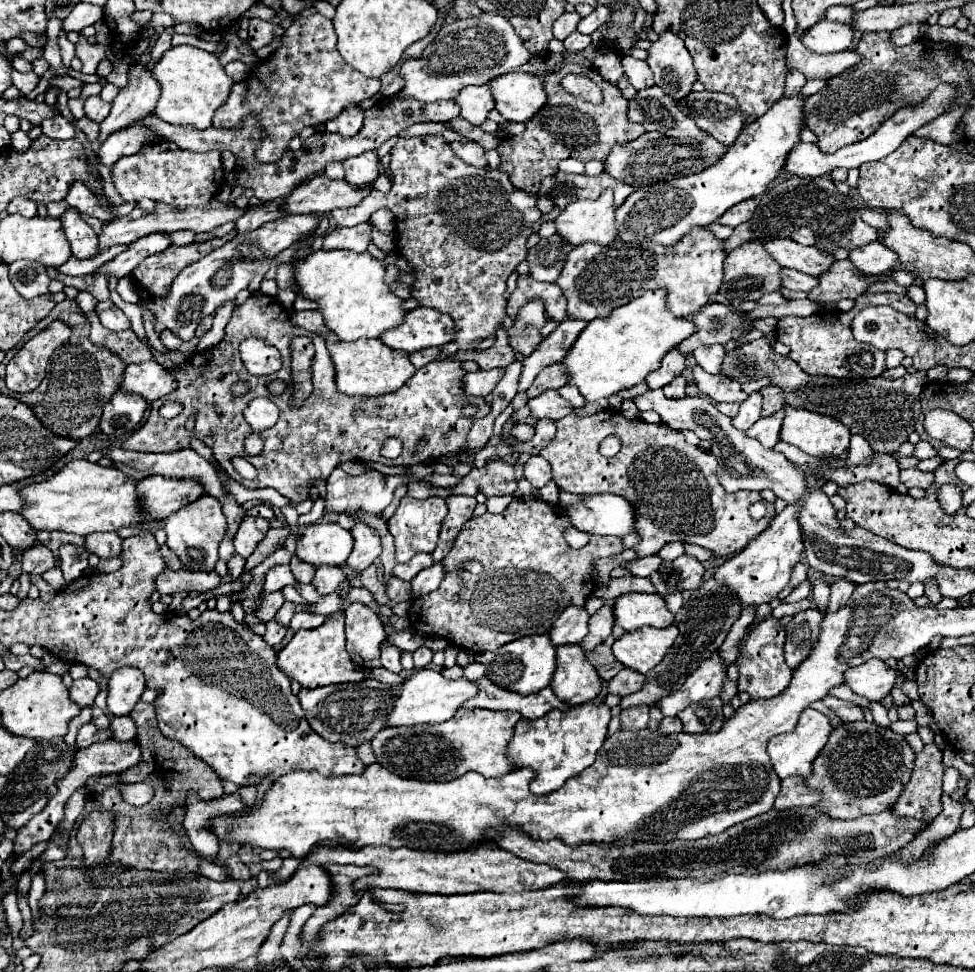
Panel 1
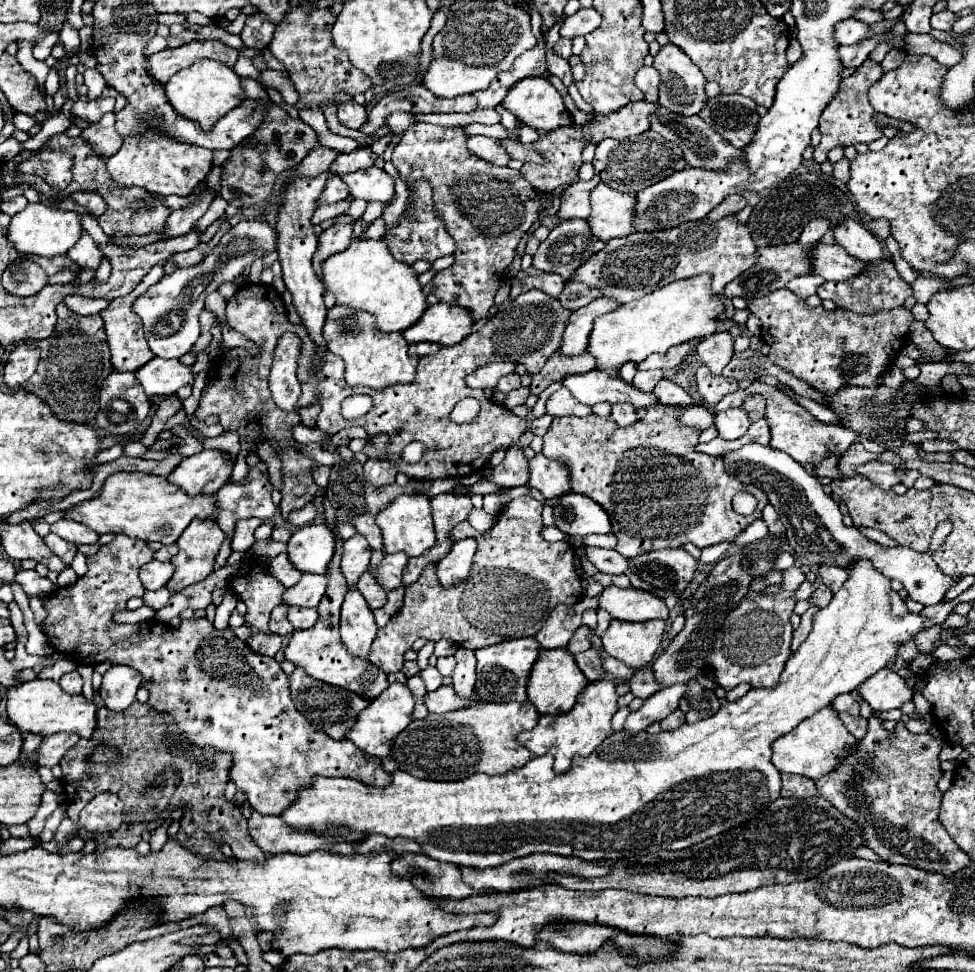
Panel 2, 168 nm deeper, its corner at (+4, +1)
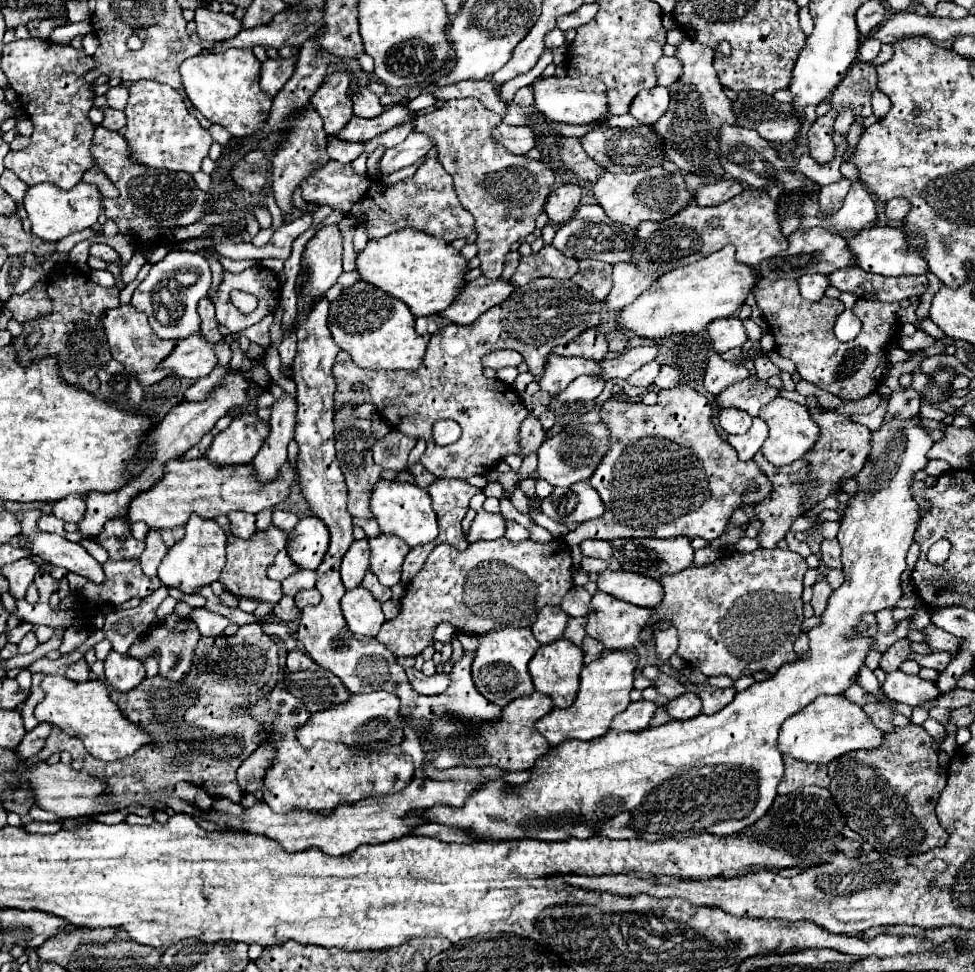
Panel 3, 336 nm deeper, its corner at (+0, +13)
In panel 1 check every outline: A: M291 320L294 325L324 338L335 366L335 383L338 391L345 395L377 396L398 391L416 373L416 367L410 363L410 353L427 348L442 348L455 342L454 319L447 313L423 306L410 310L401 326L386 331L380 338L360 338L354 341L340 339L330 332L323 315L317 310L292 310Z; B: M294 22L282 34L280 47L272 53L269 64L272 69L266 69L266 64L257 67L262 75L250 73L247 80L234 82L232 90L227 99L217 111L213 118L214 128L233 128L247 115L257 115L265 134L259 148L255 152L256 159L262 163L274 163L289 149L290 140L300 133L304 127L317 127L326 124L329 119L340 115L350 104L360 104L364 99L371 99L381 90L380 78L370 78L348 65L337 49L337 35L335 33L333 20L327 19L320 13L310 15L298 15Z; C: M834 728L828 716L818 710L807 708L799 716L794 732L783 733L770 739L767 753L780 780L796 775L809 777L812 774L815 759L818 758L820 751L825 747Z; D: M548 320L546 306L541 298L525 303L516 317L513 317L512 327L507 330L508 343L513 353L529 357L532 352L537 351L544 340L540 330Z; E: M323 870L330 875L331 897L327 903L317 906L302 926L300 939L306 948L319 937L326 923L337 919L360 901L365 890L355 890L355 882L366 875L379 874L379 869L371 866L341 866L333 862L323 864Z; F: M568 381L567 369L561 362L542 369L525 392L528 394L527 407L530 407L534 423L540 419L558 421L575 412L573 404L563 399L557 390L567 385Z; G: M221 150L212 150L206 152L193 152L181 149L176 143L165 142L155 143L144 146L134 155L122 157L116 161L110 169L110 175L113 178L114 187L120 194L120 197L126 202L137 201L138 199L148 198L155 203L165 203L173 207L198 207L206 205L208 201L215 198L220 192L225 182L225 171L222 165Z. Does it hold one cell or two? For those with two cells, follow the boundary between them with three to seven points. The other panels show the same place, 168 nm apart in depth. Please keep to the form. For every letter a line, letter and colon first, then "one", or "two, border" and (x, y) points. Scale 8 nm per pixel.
A: two, border (379, 339), (394, 349), (405, 350), (409, 353)
B: one
C: one
D: one
E: one
F: two, border (556, 390), (548, 389), (537, 396), (529, 398)
G: one

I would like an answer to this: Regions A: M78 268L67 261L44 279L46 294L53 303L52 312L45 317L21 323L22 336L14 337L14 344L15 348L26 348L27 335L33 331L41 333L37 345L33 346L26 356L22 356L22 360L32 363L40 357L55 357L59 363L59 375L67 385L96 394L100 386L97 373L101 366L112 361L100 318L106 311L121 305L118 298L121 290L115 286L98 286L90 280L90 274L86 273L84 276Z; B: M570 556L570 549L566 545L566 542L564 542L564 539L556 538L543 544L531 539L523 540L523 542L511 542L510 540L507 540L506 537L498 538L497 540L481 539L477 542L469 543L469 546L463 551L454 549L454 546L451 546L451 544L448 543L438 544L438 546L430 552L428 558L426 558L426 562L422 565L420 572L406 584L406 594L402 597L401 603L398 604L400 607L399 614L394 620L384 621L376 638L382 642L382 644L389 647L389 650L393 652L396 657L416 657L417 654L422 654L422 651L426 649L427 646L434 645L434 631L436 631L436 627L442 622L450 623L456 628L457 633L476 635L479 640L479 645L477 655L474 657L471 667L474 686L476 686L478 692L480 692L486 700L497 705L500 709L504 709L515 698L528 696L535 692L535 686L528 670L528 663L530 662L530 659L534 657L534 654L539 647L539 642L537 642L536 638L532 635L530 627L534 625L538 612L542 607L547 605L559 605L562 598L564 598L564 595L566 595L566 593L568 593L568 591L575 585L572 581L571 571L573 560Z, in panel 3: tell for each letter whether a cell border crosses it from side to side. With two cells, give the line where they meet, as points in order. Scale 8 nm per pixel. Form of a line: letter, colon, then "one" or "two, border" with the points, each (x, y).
A: one
B: two, border (529, 627), (501, 627), (482, 633), (478, 637)

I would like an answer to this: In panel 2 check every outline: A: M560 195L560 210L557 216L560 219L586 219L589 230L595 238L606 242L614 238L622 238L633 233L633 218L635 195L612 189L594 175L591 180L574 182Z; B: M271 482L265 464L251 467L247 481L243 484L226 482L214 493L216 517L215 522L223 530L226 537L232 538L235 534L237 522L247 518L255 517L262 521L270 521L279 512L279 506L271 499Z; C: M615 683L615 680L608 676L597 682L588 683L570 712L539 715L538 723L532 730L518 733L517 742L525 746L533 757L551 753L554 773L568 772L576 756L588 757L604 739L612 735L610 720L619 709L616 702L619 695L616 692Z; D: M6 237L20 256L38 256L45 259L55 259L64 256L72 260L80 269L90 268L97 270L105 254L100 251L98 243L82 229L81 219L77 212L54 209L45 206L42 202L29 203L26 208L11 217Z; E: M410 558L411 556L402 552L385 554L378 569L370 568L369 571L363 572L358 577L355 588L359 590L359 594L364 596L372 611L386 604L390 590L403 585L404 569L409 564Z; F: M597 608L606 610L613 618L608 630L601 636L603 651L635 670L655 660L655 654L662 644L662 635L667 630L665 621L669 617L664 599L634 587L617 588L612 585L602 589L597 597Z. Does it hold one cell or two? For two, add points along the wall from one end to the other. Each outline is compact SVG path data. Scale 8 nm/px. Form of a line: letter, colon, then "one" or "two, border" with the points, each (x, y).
A: two, border (601, 181), (590, 192), (588, 199), (590, 213), (584, 218)
B: one
C: one
D: two, border (83, 229), (76, 241), (67, 253)
E: two, border (369, 570), (375, 581), (388, 591)
F: two, border (613, 619), (636, 622), (657, 618), (665, 620)

